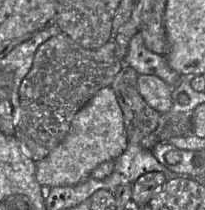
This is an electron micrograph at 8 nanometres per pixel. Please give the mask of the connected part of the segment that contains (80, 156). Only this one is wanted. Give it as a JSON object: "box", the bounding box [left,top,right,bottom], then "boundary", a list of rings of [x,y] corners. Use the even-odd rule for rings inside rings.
{"box":[35,87,128,190],"boundary":[[[112,87],[100,89],[74,116],[64,139],[49,155],[36,162],[35,177],[45,190],[76,185],[101,163],[115,160],[128,146],[123,113]]]}

